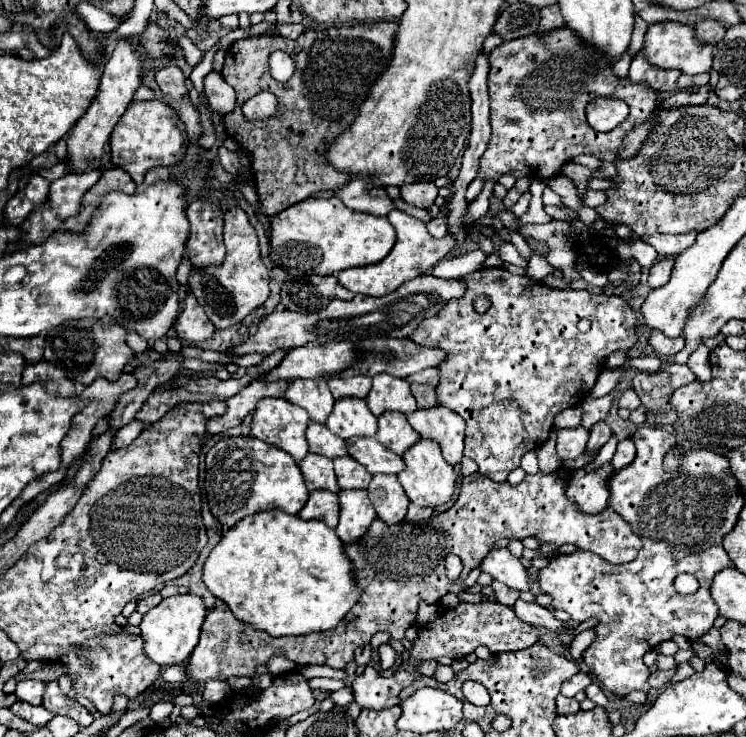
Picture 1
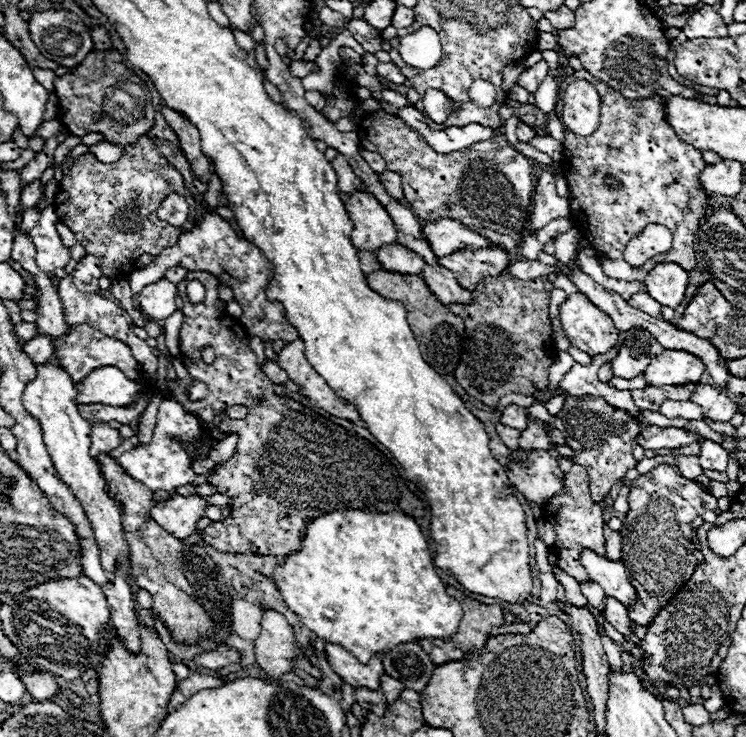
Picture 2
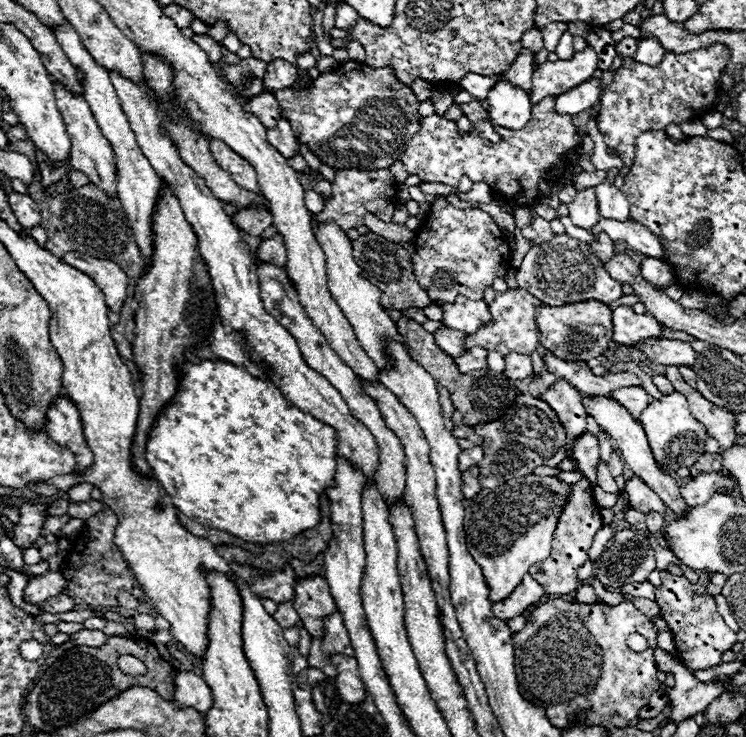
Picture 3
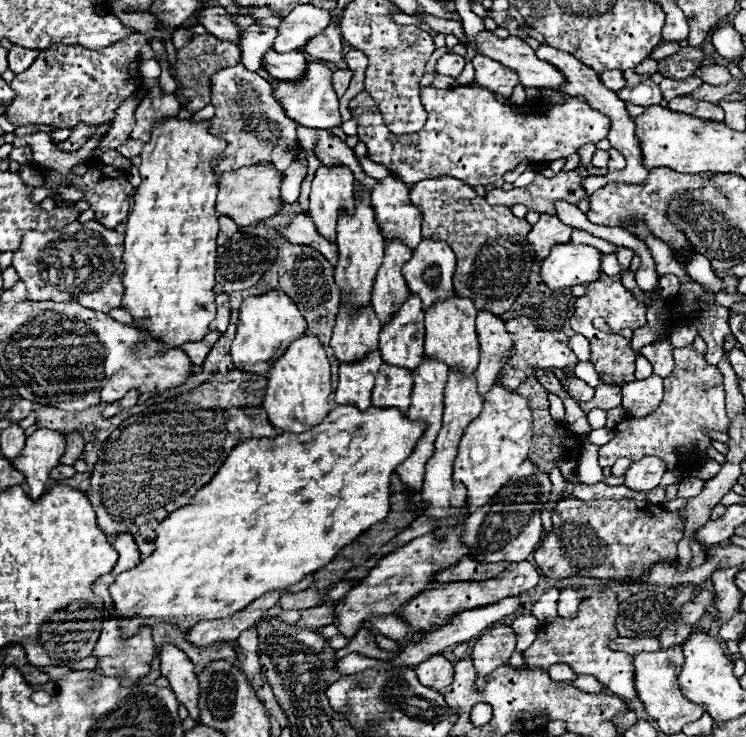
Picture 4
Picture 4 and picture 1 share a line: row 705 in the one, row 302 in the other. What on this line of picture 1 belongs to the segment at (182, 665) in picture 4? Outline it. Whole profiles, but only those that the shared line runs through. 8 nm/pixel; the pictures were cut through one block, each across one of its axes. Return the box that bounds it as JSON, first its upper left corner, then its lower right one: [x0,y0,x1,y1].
[174,290,214,342]

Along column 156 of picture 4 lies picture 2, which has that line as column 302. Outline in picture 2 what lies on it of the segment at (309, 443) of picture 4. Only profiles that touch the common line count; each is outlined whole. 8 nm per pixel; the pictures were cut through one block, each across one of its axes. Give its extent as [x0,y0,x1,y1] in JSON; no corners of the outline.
[272,510,462,662]

